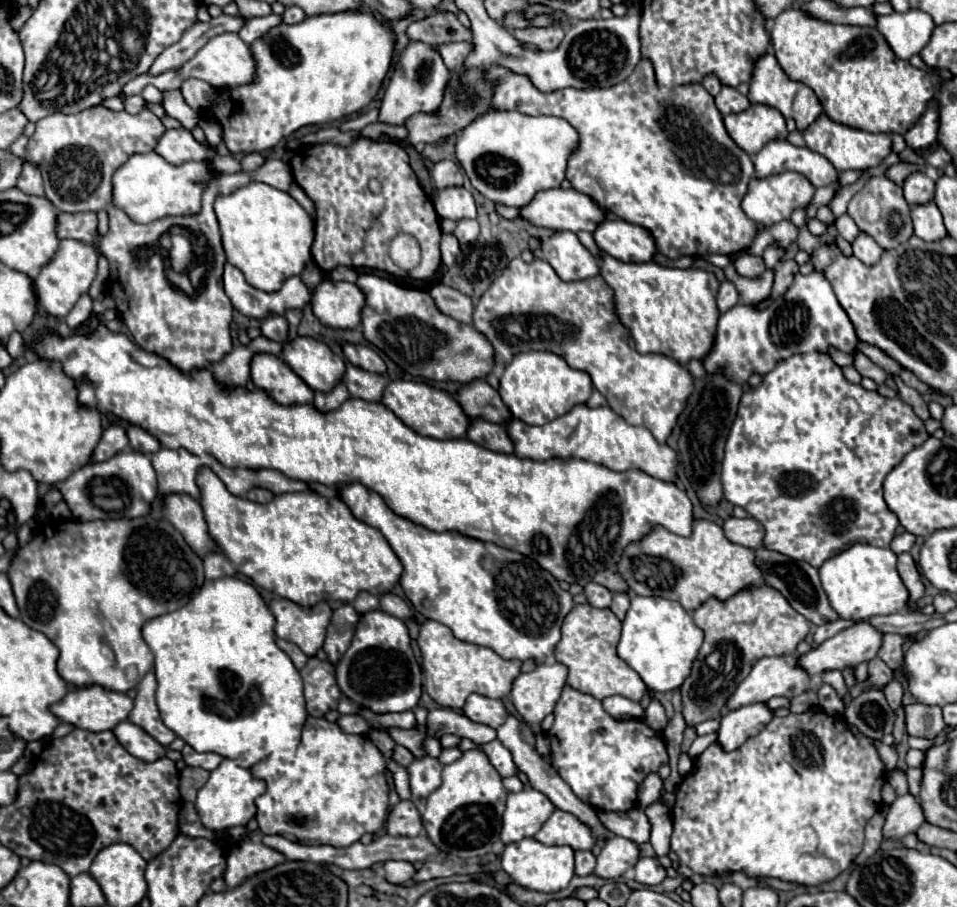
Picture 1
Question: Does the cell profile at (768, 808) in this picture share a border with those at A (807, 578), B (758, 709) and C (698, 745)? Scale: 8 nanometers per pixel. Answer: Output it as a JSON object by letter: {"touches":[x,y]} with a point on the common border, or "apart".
{"A":"apart","B":{"touches":[744,741]},"C":{"touches":[704,749]}}

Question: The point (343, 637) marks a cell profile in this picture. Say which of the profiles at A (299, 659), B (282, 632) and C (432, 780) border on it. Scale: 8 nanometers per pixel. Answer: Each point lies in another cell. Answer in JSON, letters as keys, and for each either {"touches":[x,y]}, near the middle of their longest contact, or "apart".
{"A":"apart","B":{"touches":[326,629]},"C":"apart"}

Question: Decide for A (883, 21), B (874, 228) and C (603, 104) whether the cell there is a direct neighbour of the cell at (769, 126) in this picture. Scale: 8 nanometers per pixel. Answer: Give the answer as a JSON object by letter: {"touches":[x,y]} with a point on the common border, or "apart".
{"A":"apart","B":"apart","C":{"touches":[733,140]}}

